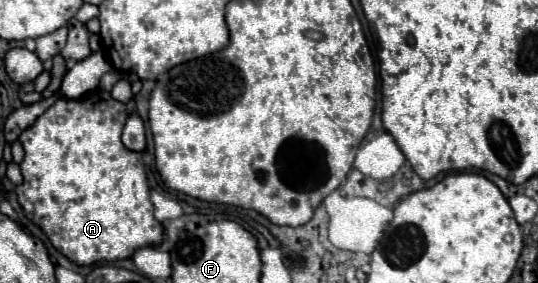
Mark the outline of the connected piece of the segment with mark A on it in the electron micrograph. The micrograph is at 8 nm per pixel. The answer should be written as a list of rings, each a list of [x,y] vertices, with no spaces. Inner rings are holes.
[[[96,89],[74,101],[60,97],[18,137],[26,153],[20,165],[24,181],[16,187],[18,203],[22,205],[26,217],[48,235],[54,249],[76,265],[126,259],[134,253],[134,249],[162,243],[164,229],[152,215],[154,207],[148,195],[142,153],[130,153],[120,141],[124,123],[124,103],[116,101],[108,91]]]

